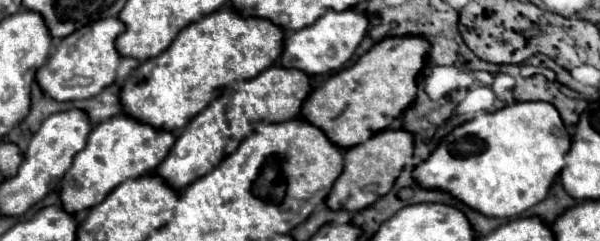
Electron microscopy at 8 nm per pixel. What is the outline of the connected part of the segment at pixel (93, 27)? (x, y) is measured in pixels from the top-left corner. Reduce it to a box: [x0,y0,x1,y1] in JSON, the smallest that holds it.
[37,17,125,101]

